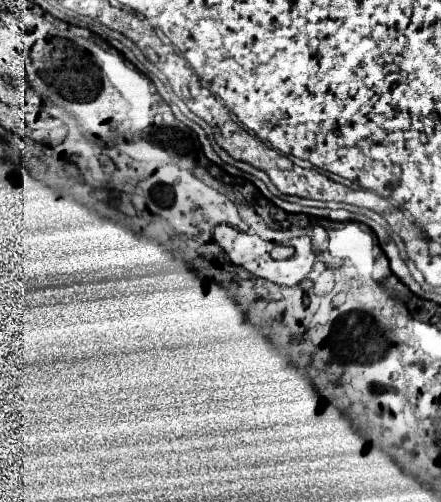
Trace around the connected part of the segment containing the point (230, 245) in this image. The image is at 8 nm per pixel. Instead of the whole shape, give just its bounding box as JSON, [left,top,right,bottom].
[213,224,315,286]

